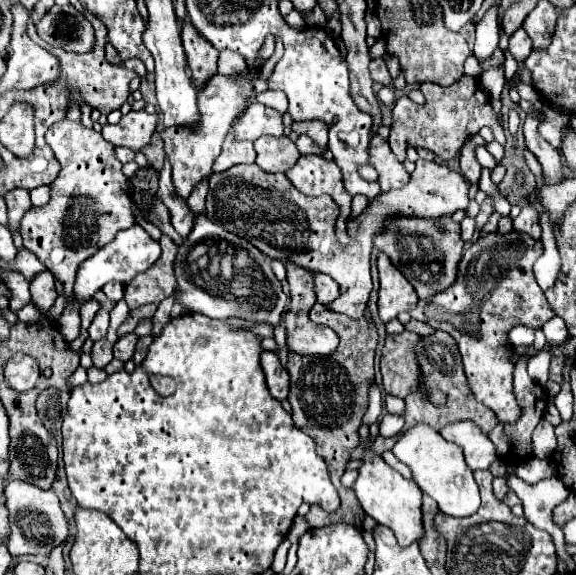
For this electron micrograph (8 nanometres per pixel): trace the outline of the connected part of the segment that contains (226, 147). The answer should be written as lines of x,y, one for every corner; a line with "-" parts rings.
237,119
231,123
231,129
225,137
222,152
214,161
212,166
213,173
221,173
226,171
237,164
251,164
255,162
255,149
253,149
253,142
251,141
237,141
235,139
235,123

